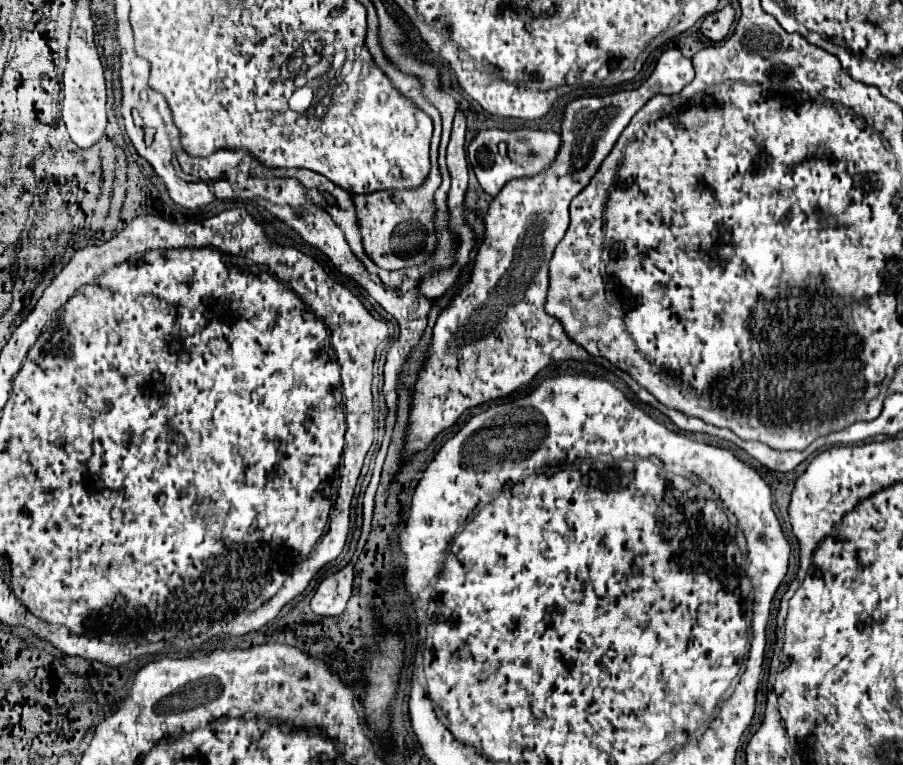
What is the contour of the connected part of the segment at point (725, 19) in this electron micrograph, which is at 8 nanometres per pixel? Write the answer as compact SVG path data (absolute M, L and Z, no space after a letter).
M726 6L722 8L720 12L712 12L704 18L700 30L706 38L710 38L712 42L722 42L728 32L730 32L730 26L734 22L734 8L732 6Z

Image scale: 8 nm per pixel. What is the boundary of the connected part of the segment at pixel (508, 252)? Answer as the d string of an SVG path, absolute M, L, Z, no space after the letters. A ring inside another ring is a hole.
M666 50L658 62L650 78L636 89L621 90L616 94L600 96L600 98L576 98L566 104L560 124L560 152L554 162L534 174L514 178L492 198L488 212L484 216L484 238L476 252L474 266L470 272L470 280L460 288L460 292L450 300L446 308L442 308L432 342L428 346L428 358L420 366L416 374L416 382L410 390L410 416L406 426L406 444L404 444L404 460L414 454L426 450L432 440L446 428L450 428L464 410L472 406L480 406L484 402L508 396L522 384L528 384L542 368L560 360L592 360L590 354L576 342L568 338L558 318L546 314L546 294L548 294L548 264L554 254L556 244L564 238L570 216L568 206L572 198L582 192L590 178L600 168L602 160L610 154L622 130L628 126L632 116L656 94L676 94L694 78L694 68L688 58L682 56L680 50Z

